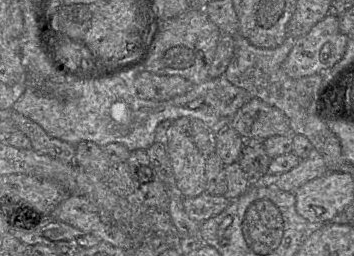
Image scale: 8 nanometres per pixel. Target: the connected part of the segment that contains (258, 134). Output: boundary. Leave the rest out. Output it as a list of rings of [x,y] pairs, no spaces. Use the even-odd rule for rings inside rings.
[[[253,97],[236,112],[230,127],[242,138],[260,141],[273,135],[291,134],[289,121],[281,110]]]

